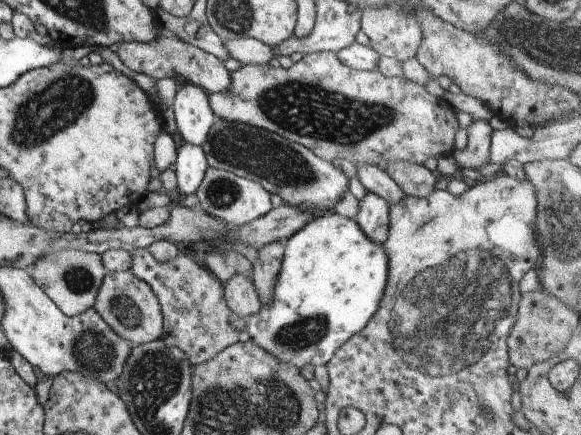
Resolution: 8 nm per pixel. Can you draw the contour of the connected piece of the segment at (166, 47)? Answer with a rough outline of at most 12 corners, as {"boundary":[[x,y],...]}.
{"boundary":[[177,38],[122,42],[118,59],[153,80],[229,86],[222,60]]}

